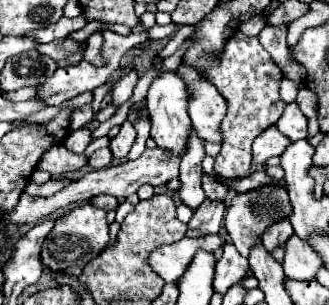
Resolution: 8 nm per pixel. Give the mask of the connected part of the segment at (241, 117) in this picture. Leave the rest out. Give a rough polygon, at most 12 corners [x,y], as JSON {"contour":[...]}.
{"contour":[[235,32],[207,76],[229,104],[215,172],[251,170],[253,138],[283,114],[283,72]]}

